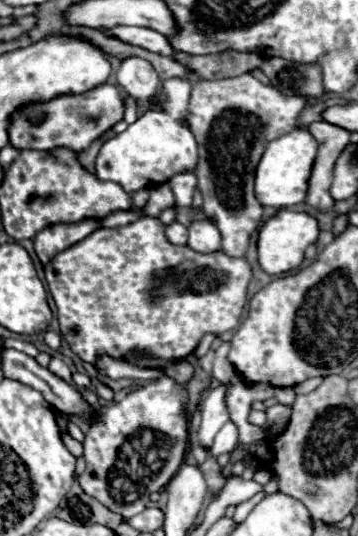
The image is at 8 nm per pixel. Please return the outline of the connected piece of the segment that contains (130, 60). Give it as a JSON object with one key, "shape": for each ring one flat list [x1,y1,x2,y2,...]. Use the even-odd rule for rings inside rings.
{"shape":[[127,57,121,61,117,81,135,101,147,101,161,85,161,79,151,63,139,57]]}

